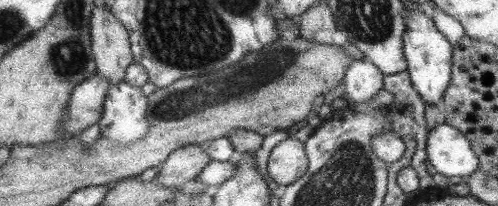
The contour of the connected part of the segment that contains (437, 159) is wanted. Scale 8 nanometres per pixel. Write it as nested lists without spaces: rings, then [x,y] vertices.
[[[437,124],[426,130],[425,156],[435,172],[442,176],[469,176],[478,168],[478,157],[471,148],[470,141],[448,124]]]

